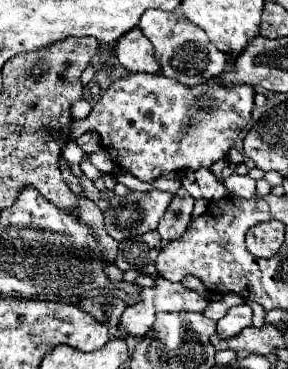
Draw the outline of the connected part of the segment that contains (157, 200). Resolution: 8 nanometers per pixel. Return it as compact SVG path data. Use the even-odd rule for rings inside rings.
M130 190L128 196L112 196L104 202L104 228L114 240L126 240L148 230L156 230L160 218L176 192Z

